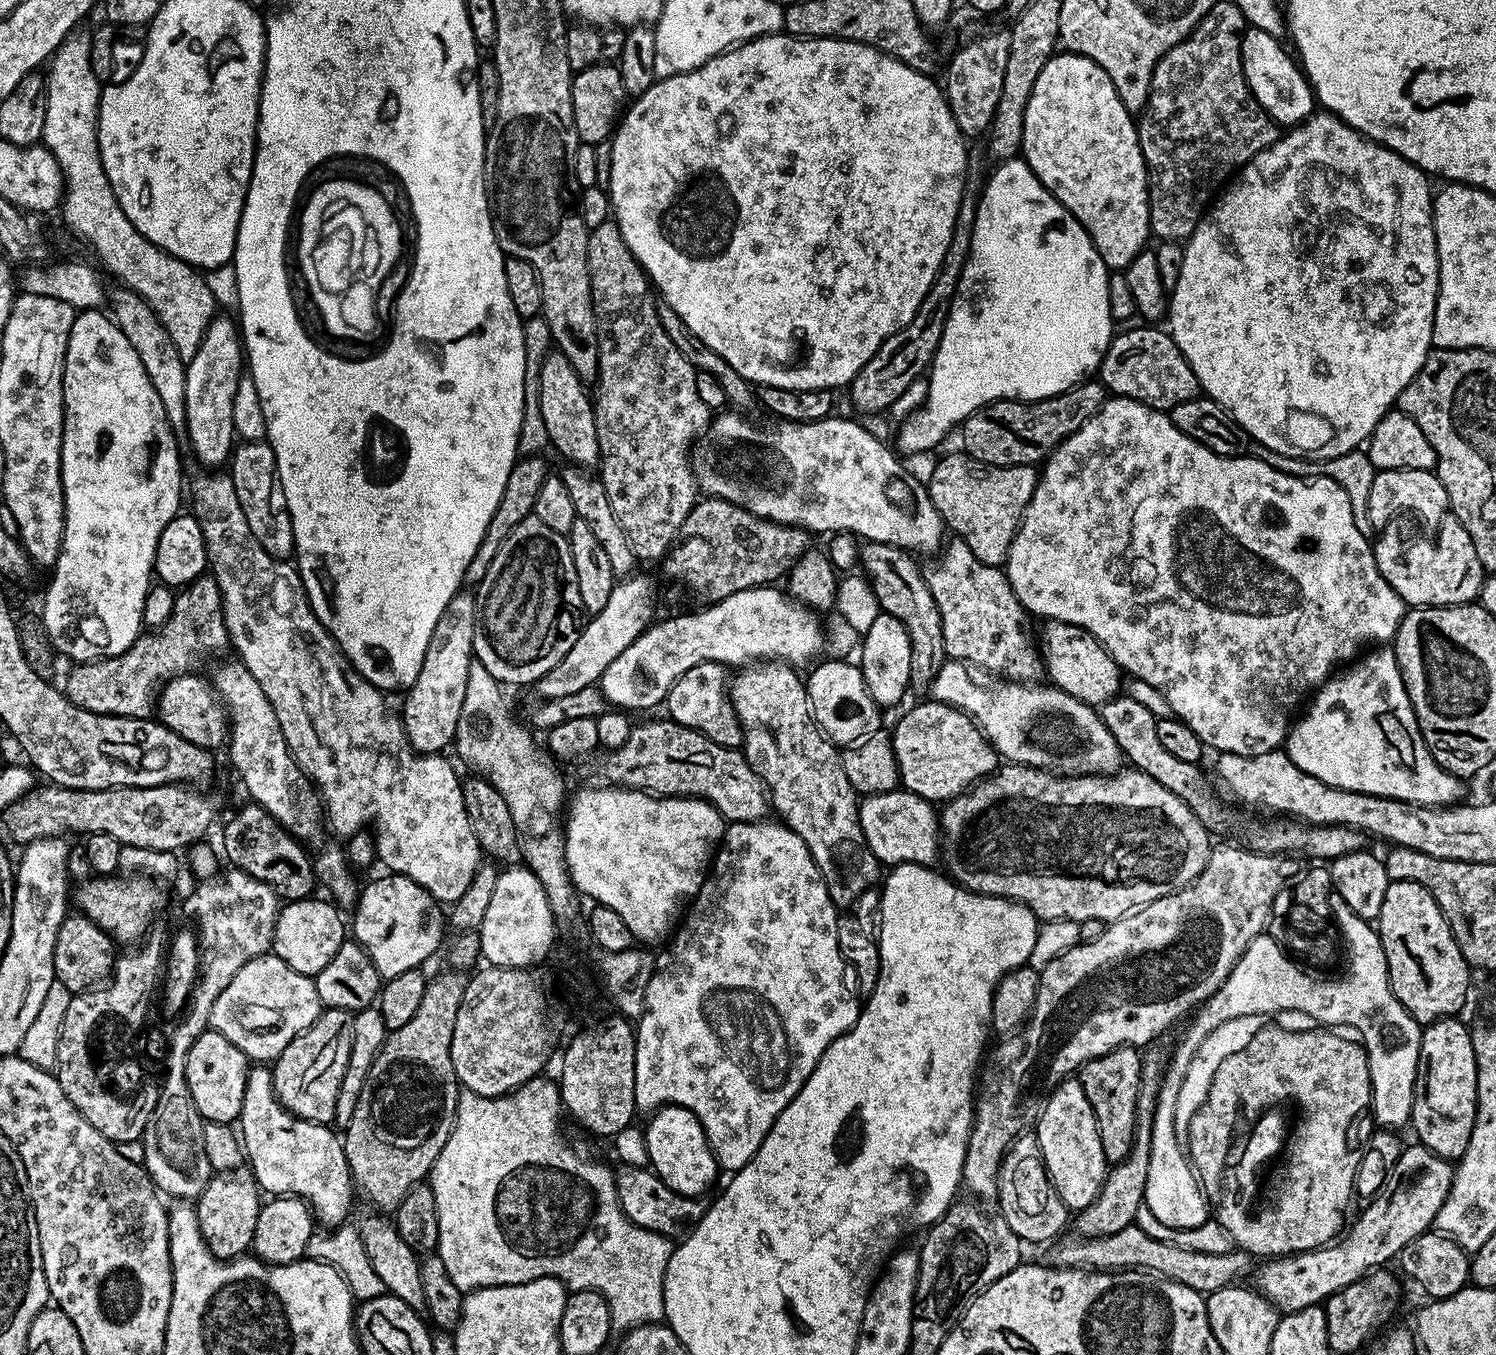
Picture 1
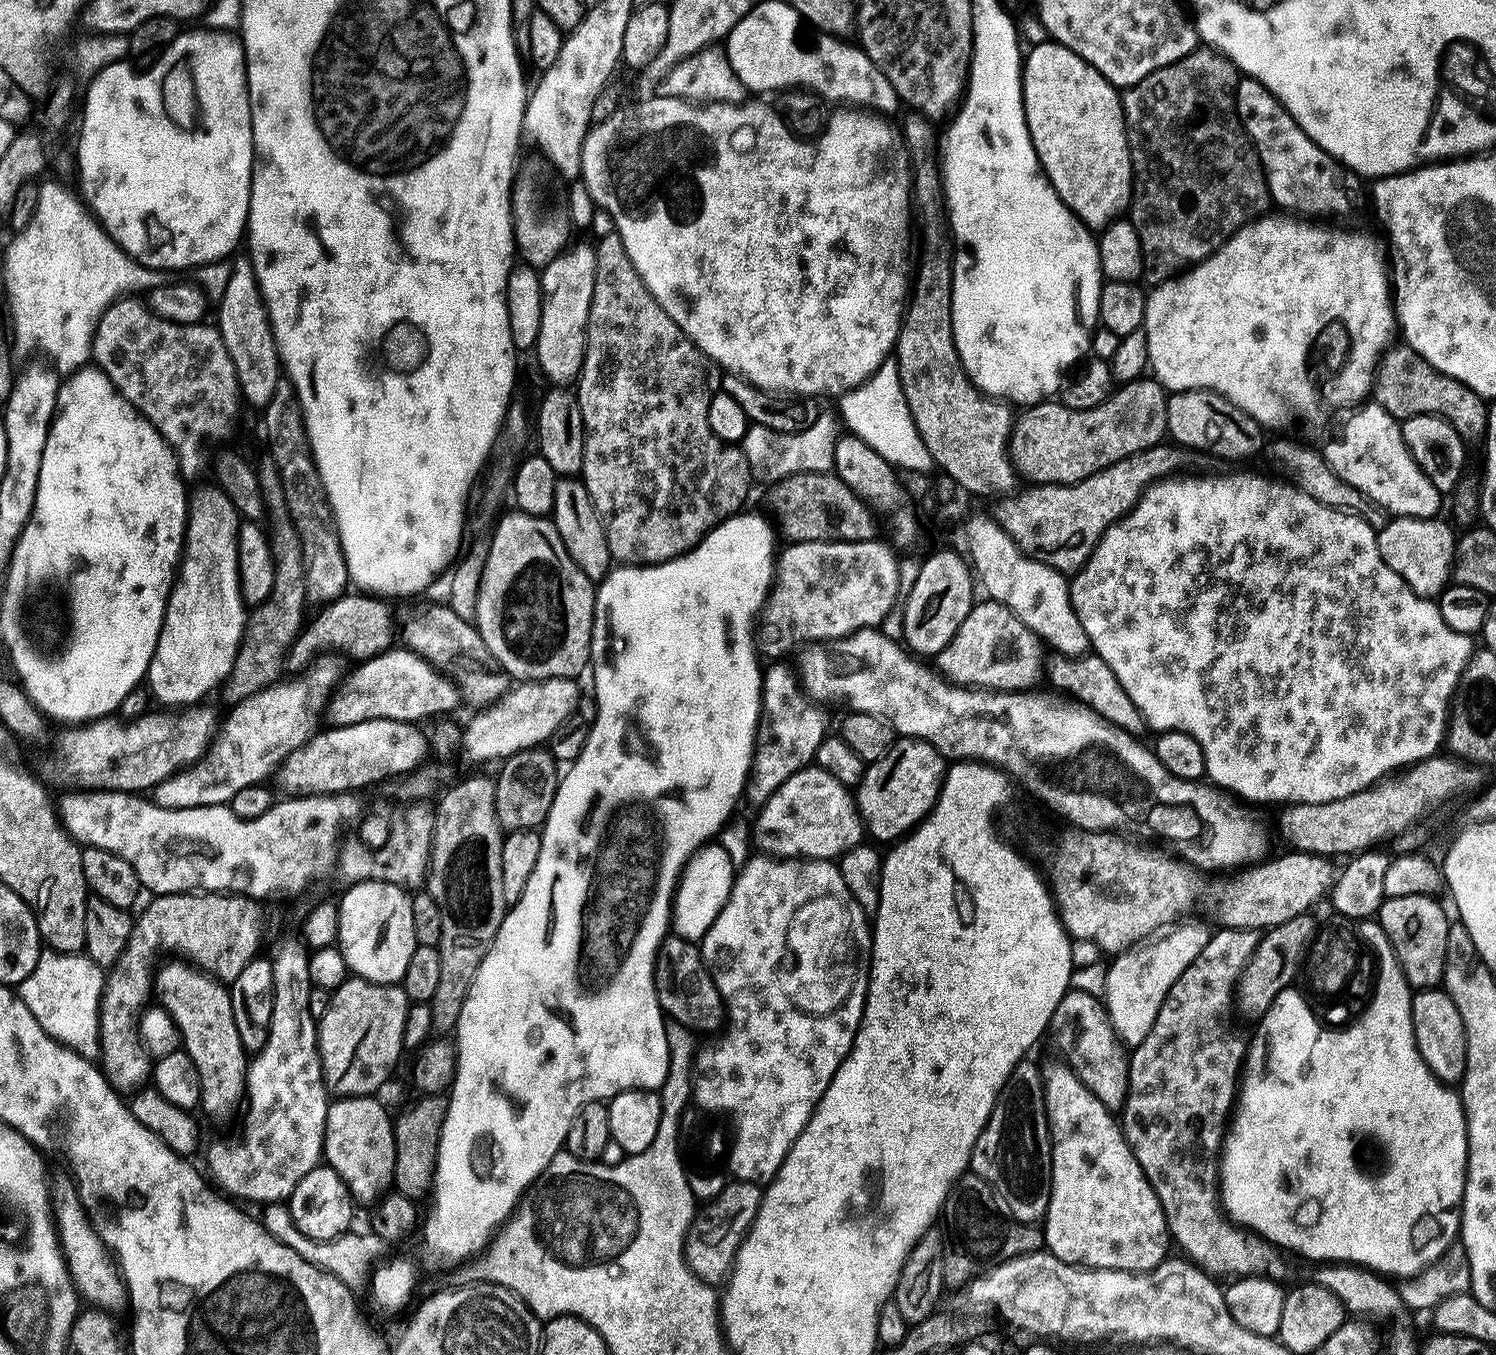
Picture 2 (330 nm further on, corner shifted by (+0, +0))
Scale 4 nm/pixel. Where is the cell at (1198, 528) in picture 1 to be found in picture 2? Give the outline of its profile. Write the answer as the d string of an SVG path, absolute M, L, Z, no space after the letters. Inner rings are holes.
M1228 472L1228 473L1226 473L1226 474L1225 474L1225 476L1178 476L1178 475L1180 475L1180 474L1176 474L1176 475L1173 475L1173 476L1172 476L1172 477L1171 477L1171 478L1160 478L1160 479L1158 479L1158 480L1156 480L1156 481L1155 481L1155 482L1153 482L1153 483L1151 483L1151 484L1149 484L1149 485L1148 485L1148 487L1147 487L1147 488L1145 488L1145 489L1144 489L1144 491L1143 491L1143 492L1141 492L1141 494L1140 494L1140 499L1139 499L1139 500L1137 500L1137 502L1136 502L1136 505L1134 505L1134 506L1133 506L1133 508L1132 508L1132 511L1131 511L1131 512L1129 512L1129 513L1127 513L1127 514L1125 514L1125 515L1123 515L1123 516L1121 516L1121 517L1120 517L1120 519L1119 519L1119 520L1117 520L1117 521L1116 521L1116 523L1115 523L1115 524L1112 524L1112 525L1110 525L1110 526L1109 526L1109 527L1108 527L1108 529L1106 529L1106 530L1105 530L1105 531L1104 531L1104 535L1103 535L1103 536L1101 536L1101 537L1100 537L1100 538L1099 538L1099 540L1098 540L1098 541L1097 541L1097 542L1096 542L1096 543L1095 543L1095 545L1094 545L1094 547L1093 547L1093 548L1092 548L1092 549L1091 549L1091 552L1092 552L1092 551L1093 551L1093 552L1092 552L1092 557L1090 557L1090 558L1089 558L1089 560L1088 560L1088 561L1086 561L1086 562L1085 562L1085 564L1084 564L1084 569L1082 569L1082 570L1081 570L1081 572L1080 572L1080 573L1078 573L1078 574L1077 574L1077 576L1076 576L1076 577L1074 577L1074 578L1073 578L1073 577L1071 577L1071 580L1070 580L1070 591L1071 591L1071 593L1072 593L1072 609L1074 609L1074 611L1075 611L1075 612L1076 612L1076 617L1077 617L1077 618L1078 618L1078 622L1082 622L1082 630L1086 630L1086 634L1087 634L1087 635L1088 635L1088 643L1089 643L1089 645L1090 645L1090 648L1091 648L1091 651L1092 651L1092 652L1093 652L1093 653L1095 653L1095 655L1097 655L1097 656L1101 656L1101 658L1102 658L1102 659L1104 659L1104 661L1105 661L1105 662L1106 662L1106 666L1110 666L1110 670L1114 670L1114 674L1115 674L1115 675L1116 675L1116 677L1117 677L1117 678L1118 678L1118 682L1119 682L1119 683L1120 683L1120 684L1121 684L1121 685L1122 685L1122 686L1123 686L1123 688L1124 688L1124 689L1125 689L1125 690L1126 690L1126 694L1130 694L1130 702L1134 702L1134 706L1138 706L1138 707L1139 707L1139 708L1140 708L1140 712L1141 712L1141 713L1142 713L1142 714L1143 714L1143 716L1144 716L1144 718L1145 718L1145 721L1146 721L1146 724L1147 724L1147 727L1148 727L1148 728L1149 728L1149 729L1152 729L1152 728L1156 728L1156 729L1155 729L1155 731L1156 731L1156 732L1157 732L1157 733L1162 733L1162 732L1189 732L1189 734L1191 734L1191 736L1192 736L1192 737L1194 737L1194 738L1195 738L1195 740L1196 740L1196 741L1197 741L1197 742L1198 742L1198 746L1202 746L1202 754L1203 754L1203 755L1204 755L1204 757L1205 757L1205 758L1206 758L1206 776L1207 776L1207 779L1208 779L1208 780L1209 780L1209 781L1211 781L1211 783L1212 783L1212 784L1213 784L1213 785L1215 785L1215 787L1217 787L1217 788L1219 788L1219 789L1221 789L1221 790L1227 790L1227 791L1228 791L1228 792L1229 792L1229 793L1232 793L1232 794L1235 794L1235 795L1236 795L1236 796L1237 796L1237 797L1239 797L1239 799L1240 799L1240 800L1241 800L1241 801L1244 801L1244 802L1256 802L1256 801L1252 801L1252 800L1284 800L1284 801L1283 801L1283 802L1287 802L1287 803L1288 803L1288 804L1325 804L1325 803L1326 803L1326 802L1330 802L1330 801L1331 801L1331 800L1337 800L1337 799L1338 799L1338 798L1346 798L1346 797L1347 797L1347 796L1349 796L1349 795L1350 795L1350 794L1354 794L1354 793L1355 793L1355 792L1360 792L1360 791L1361 791L1361 790L1362 790L1362 789L1363 789L1363 788L1370 788L1370 787L1372 787L1372 785L1373 785L1373 784L1375 784L1375 783L1377 783L1377 781L1379 781L1379 780L1380 780L1380 779L1381 779L1381 778L1384 778L1384 777L1387 777L1387 776L1388 776L1388 775L1389 775L1389 774L1392 774L1392 773L1395 773L1395 772L1396 772L1396 771L1397 771L1397 770L1404 770L1404 769L1407 769L1407 768L1408 768L1408 767L1409 767L1409 766L1411 766L1411 765L1413 765L1413 764L1415 764L1415 763L1417 763L1417 762L1419 762L1419 761L1422 761L1422 760L1426 760L1426 759L1428 759L1428 757L1429 757L1429 756L1434 756L1434 755L1437 755L1437 753L1439 753L1439 752L1440 752L1440 751L1441 751L1441 748L1442 748L1442 745L1443 745L1443 744L1444 744L1444 743L1445 743L1445 740L1446 740L1446 723L1447 723L1447 721L1448 721L1448 718L1449 718L1449 715L1450 715L1450 701L1451 701L1451 699L1452 699L1452 693L1453 693L1453 692L1455 692L1455 691L1456 691L1456 683L1458 683L1458 682L1459 682L1459 681L1460 681L1460 675L1461 675L1461 674L1462 674L1462 670L1463 670L1463 669L1464 669L1464 667L1466 667L1466 666L1467 666L1467 664L1468 664L1468 660L1469 660L1469 658L1470 658L1470 657L1471 657L1471 656L1472 656L1472 654L1473 654L1473 651L1474 651L1474 645L1472 645L1472 640L1473 640L1473 637L1472 637L1472 636L1471 636L1471 635L1469 635L1469 633L1466 633L1466 632L1455 632L1455 631L1454 631L1454 630L1450 630L1450 626L1446 626L1446 618L1442 618L1442 614L1441 614L1441 613L1440 613L1440 606L1439 606L1439 603L1437 603L1437 601L1436 601L1436 600L1435 600L1435 599L1432 599L1432 598L1429 598L1429 597L1427 597L1427 596L1419 596L1419 595L1418 595L1418 594L1414 594L1414 590L1410 590L1410 586L1409 586L1409 585L1408 585L1408 583L1406 583L1406 582L1405 582L1405 580L1404 580L1404 579L1403 579L1403 578L1402 578L1402 577L1401 577L1401 576L1399 576L1399 575L1398 575L1398 574L1394 574L1394 570L1390 570L1390 566L1386 566L1386 562L1385 562L1385 561L1384 561L1384 559L1383 559L1383 558L1382 558L1382 554L1381 554L1381 553L1380 553L1380 551L1379 551L1379 550L1378 550L1378 542L1377 542L1377 541L1376 541L1376 533L1377 533L1377 529L1375 529L1375 528L1371 528L1371 527L1370 527L1370 525L1368 525L1368 524L1367 524L1367 523L1366 523L1366 522L1362 522L1362 518L1358 518L1358 517L1357 517L1357 516L1355 516L1355 515L1354 515L1354 514L1350 514L1350 513L1349 513L1349 512L1339 512L1339 511L1338 511L1338 510L1334 510L1334 509L1333 509L1333 508L1331 508L1331 507L1330 507L1330 506L1322 506L1322 502L1318 502L1318 501L1317 501L1317 500L1315 500L1315 499L1314 499L1314 498L1310 498L1310 494L1306 494L1306 493L1305 493L1305 492L1304 492L1304 491L1303 491L1303 490L1301 490L1301 489L1300 489L1300 488L1298 488L1298 487L1296 487L1296 485L1295 485L1295 484L1293 484L1293 483L1291 483L1291 482L1285 482L1285 481L1284 481L1284 480L1283 480L1283 479L1280 479L1280 480L1281 480L1281 481L1280 481L1280 480L1271 480L1271 478L1270 478L1270 477L1268 477L1268 476L1259 476L1259 474L1258 474L1258 473L1256 473L1256 472Z

